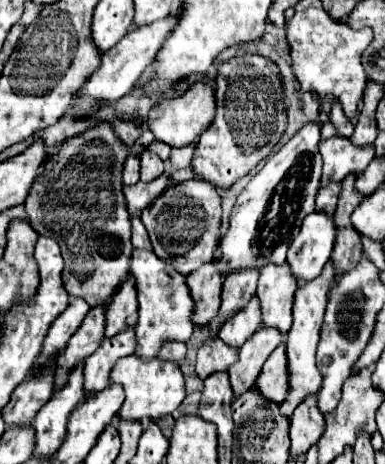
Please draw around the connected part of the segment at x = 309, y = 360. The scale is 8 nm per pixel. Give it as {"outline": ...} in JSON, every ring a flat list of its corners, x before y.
{"outline":[[328,261,328,265,322,269,322,273,312,279,306,281,298,287,296,295,294,295,294,323,286,335,286,355,288,355,288,373,290,373,290,395,286,397,286,401,280,405,282,415,290,417,294,407,298,403,302,403,302,399,310,393,318,393,320,383,322,383,322,375,316,369,316,345,318,345,318,331,324,319,324,309,326,309,326,293,330,291,330,285,334,283,334,263]]}

